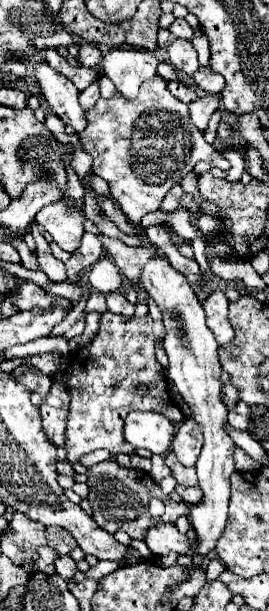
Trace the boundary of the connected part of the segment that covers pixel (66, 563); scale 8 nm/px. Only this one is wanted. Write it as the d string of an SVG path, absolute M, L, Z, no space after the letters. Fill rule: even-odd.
M58 555L58 559L54 561L54 567L56 567L56 573L58 573L64 581L72 579L74 573L78 571L78 569L76 569L76 563L74 563L74 559L72 559L70 555Z

